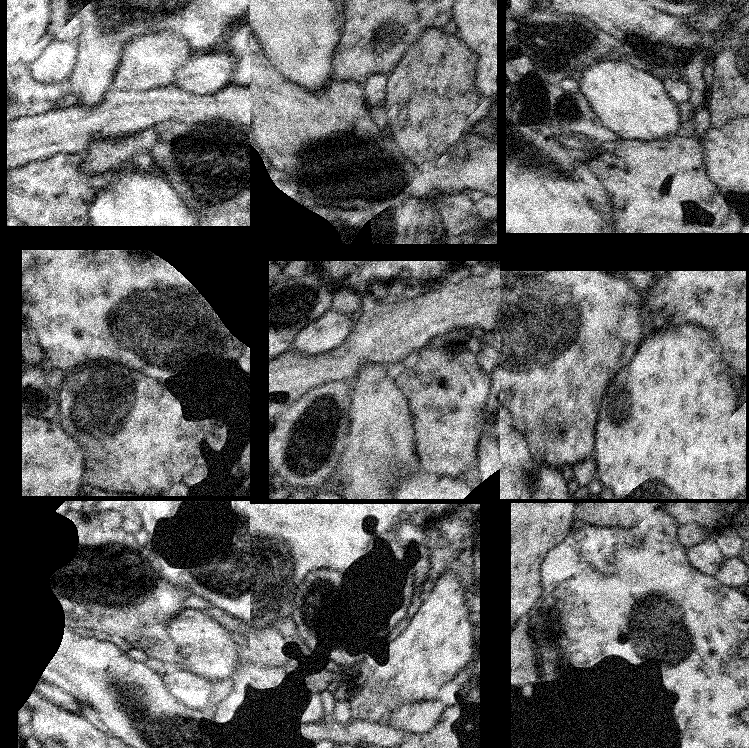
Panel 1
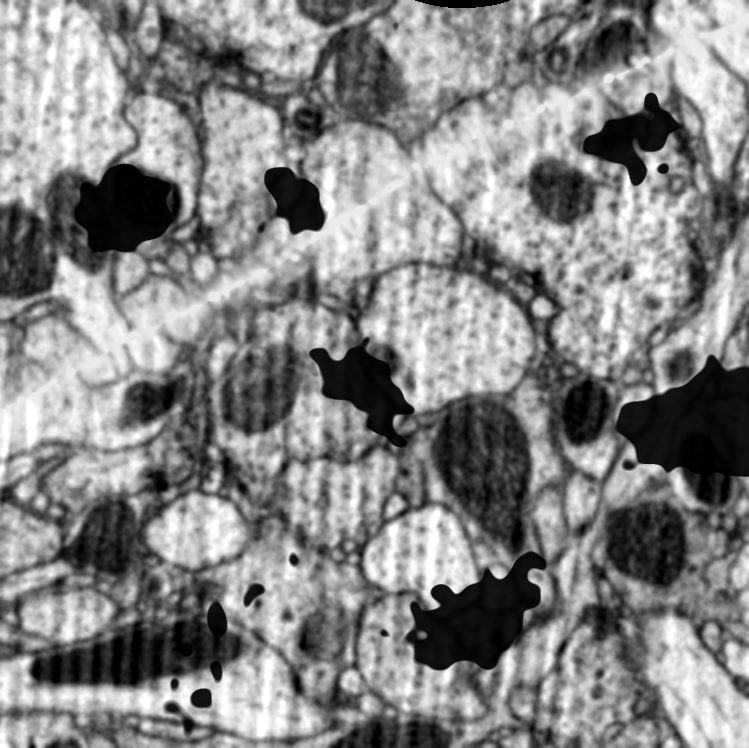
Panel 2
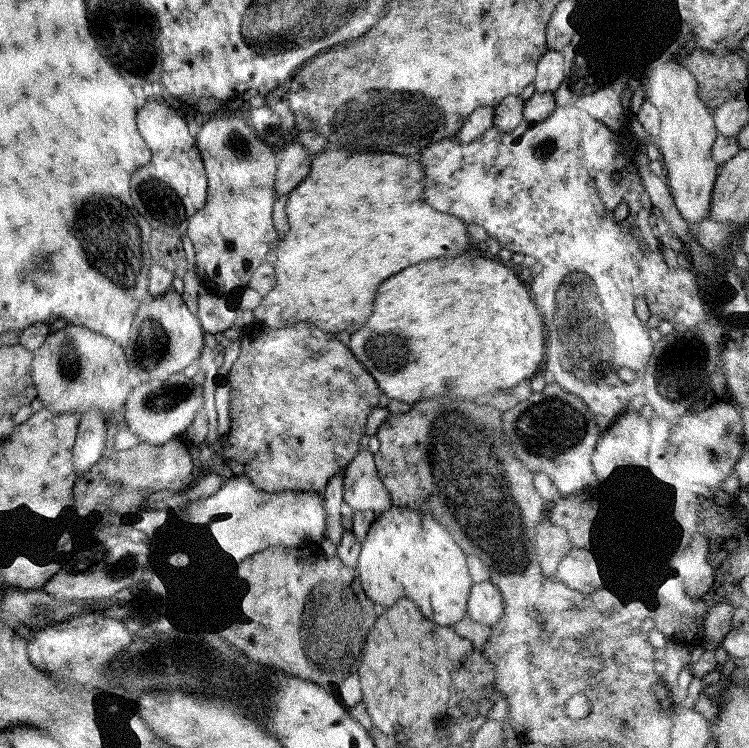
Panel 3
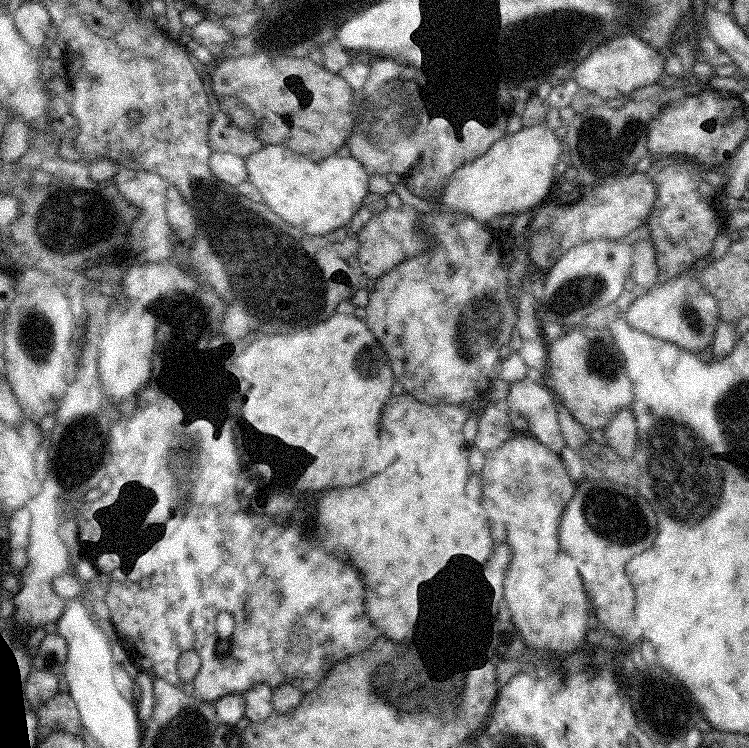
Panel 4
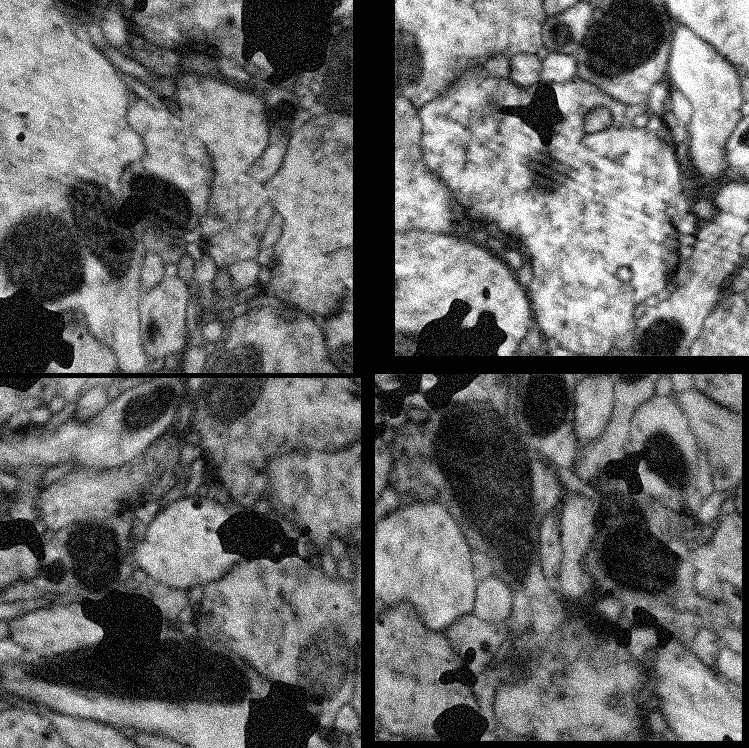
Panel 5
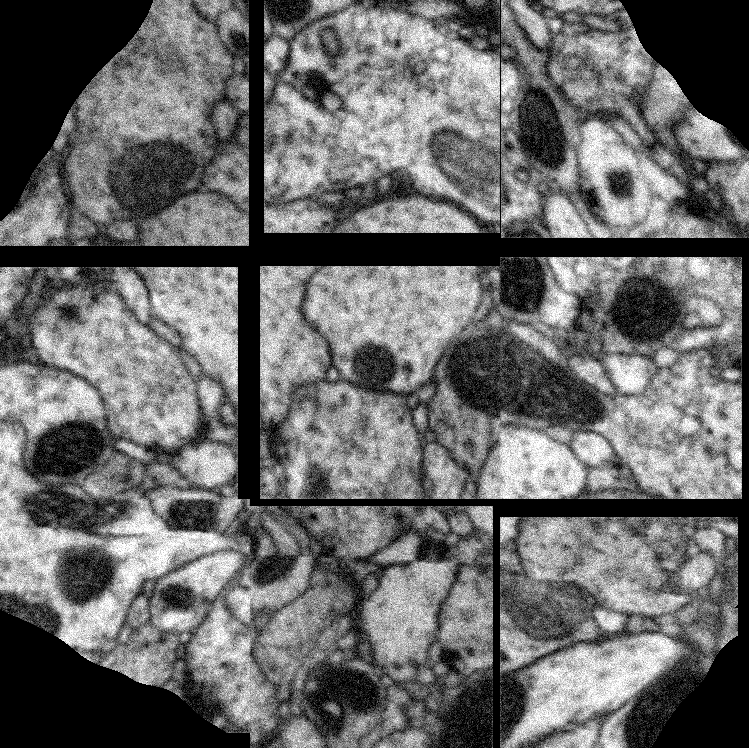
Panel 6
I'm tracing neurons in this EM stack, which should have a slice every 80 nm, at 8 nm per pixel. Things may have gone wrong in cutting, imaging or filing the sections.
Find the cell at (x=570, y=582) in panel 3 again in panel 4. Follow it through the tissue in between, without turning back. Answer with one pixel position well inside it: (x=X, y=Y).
(x=143, y=187)

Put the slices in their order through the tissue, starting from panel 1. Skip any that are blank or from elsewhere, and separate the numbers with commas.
1, 2, 5, 4, 6, 3

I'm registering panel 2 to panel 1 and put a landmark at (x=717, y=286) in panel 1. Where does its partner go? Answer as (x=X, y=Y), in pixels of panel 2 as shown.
(x=367, y=240)

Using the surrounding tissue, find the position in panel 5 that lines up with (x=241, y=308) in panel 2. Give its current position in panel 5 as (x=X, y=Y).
(x=216, y=314)

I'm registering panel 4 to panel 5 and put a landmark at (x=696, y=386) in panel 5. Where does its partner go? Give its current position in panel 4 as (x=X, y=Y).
(x=14, y=437)

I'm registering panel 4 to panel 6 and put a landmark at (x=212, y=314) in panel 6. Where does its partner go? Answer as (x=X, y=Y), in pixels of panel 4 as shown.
(x=443, y=508)

